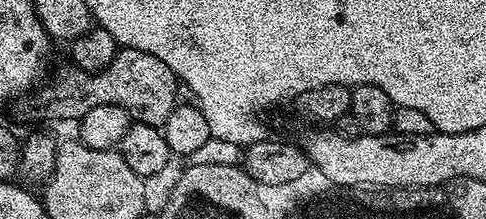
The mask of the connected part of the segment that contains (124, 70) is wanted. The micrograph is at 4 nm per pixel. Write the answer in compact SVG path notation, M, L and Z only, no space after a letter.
M126 48L116 49L113 60L104 70L81 70L74 64L68 65L68 67L68 70L58 71L54 75L56 80L59 81L59 120L69 120L69 118L78 120L82 118L85 112L89 112L89 108L109 104L110 106L120 106L136 122L162 127L163 121L169 116L169 112L173 112L173 108L177 104L175 74L169 68L169 64L157 60L157 56L153 56L149 52Z

